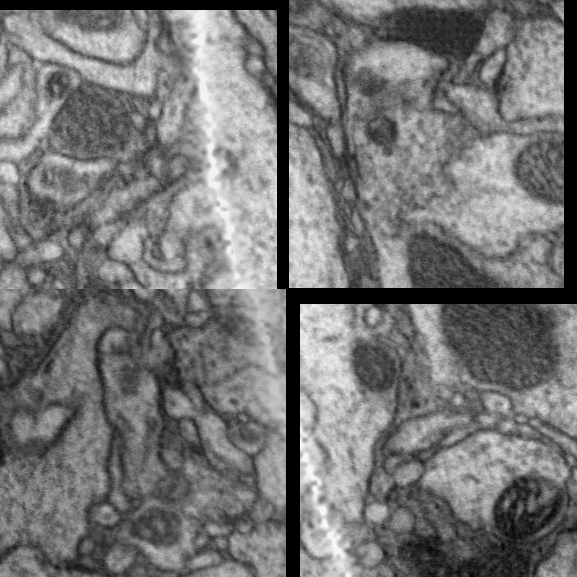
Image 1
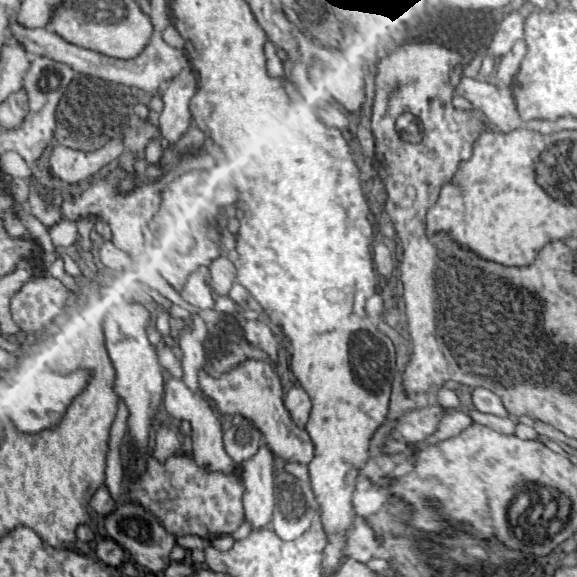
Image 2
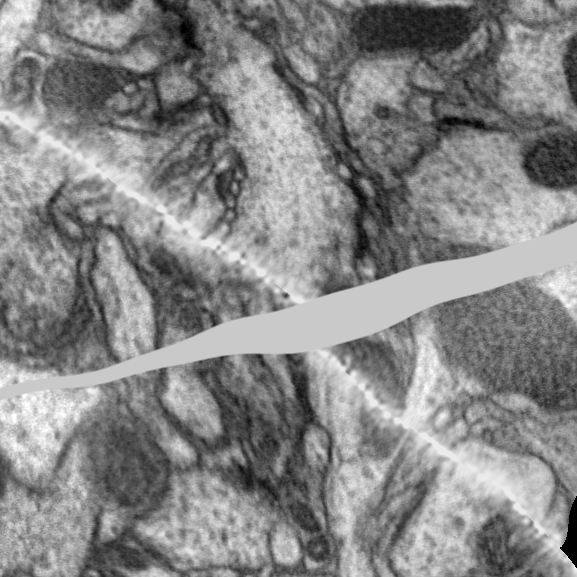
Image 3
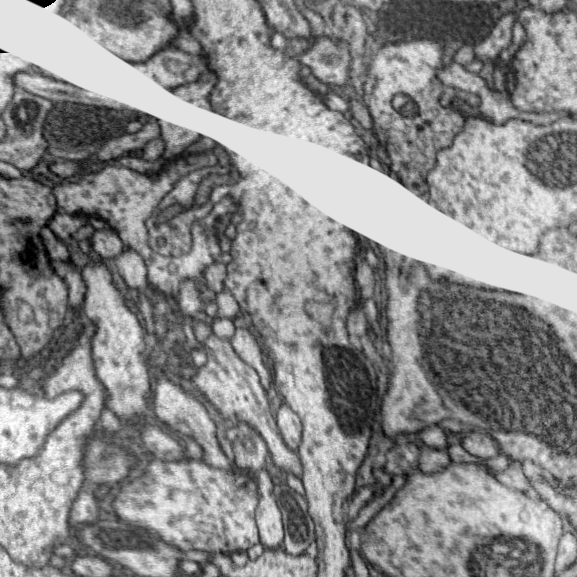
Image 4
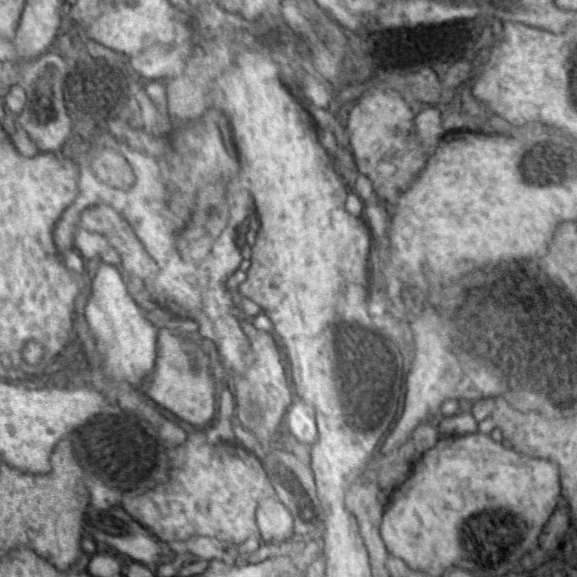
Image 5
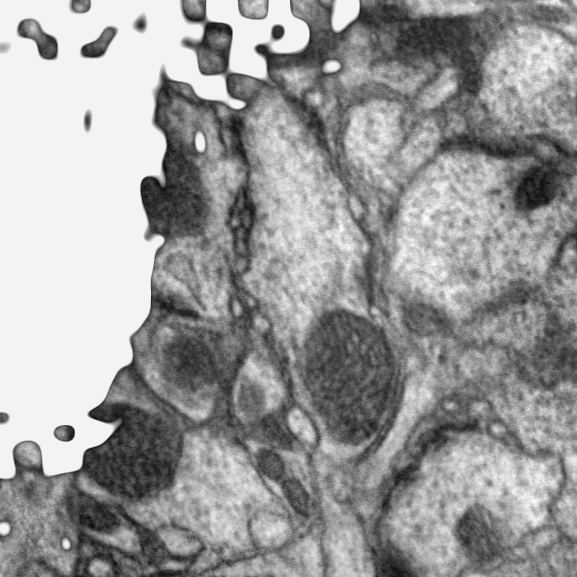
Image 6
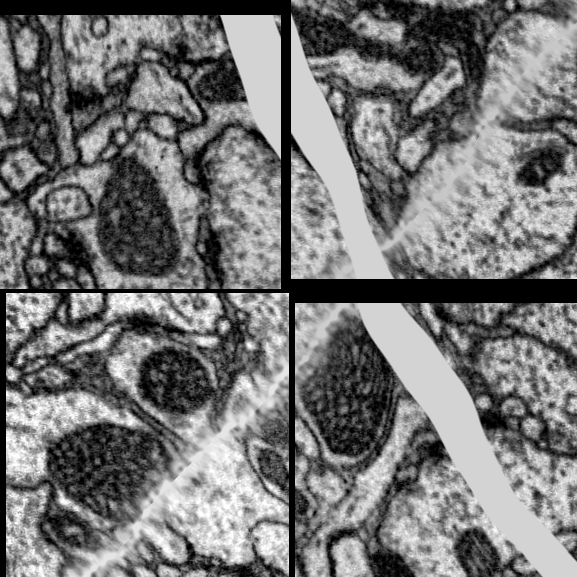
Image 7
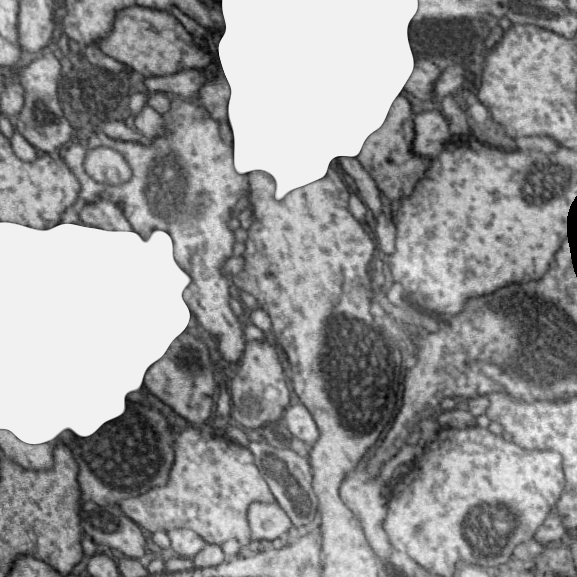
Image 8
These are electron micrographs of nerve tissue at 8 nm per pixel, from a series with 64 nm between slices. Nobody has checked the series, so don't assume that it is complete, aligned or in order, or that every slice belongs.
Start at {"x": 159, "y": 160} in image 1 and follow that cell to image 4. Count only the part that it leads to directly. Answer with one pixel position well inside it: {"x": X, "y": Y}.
{"x": 153, "y": 151}

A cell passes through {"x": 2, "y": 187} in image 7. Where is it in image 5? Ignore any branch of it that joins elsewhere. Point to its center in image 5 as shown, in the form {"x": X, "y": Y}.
{"x": 22, "y": 143}

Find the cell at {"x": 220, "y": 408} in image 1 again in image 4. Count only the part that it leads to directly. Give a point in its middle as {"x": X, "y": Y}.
{"x": 234, "y": 388}

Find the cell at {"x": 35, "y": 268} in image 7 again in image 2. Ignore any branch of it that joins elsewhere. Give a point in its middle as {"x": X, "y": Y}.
{"x": 112, "y": 257}

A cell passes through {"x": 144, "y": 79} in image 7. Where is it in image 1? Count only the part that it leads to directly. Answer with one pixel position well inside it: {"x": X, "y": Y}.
{"x": 100, "y": 24}

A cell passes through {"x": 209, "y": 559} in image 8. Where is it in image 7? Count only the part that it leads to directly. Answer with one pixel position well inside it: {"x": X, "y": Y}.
{"x": 200, "y": 574}

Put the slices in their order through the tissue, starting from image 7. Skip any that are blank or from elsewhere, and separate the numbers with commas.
7, 6, 8, 5, 3, 4, 2, 1

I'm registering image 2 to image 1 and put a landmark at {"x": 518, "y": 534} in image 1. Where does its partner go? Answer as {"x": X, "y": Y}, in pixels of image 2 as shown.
{"x": 535, "y": 539}

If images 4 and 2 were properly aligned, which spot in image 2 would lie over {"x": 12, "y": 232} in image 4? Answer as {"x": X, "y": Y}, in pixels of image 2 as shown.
{"x": 15, "y": 238}

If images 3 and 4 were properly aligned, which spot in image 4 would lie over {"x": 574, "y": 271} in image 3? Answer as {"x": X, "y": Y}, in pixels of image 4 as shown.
{"x": 565, "y": 249}

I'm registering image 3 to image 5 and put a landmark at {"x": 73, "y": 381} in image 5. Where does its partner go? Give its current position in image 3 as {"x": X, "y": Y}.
{"x": 82, "y": 356}

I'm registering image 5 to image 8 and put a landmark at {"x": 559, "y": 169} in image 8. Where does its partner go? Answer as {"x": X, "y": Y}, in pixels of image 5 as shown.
{"x": 553, "y": 156}

